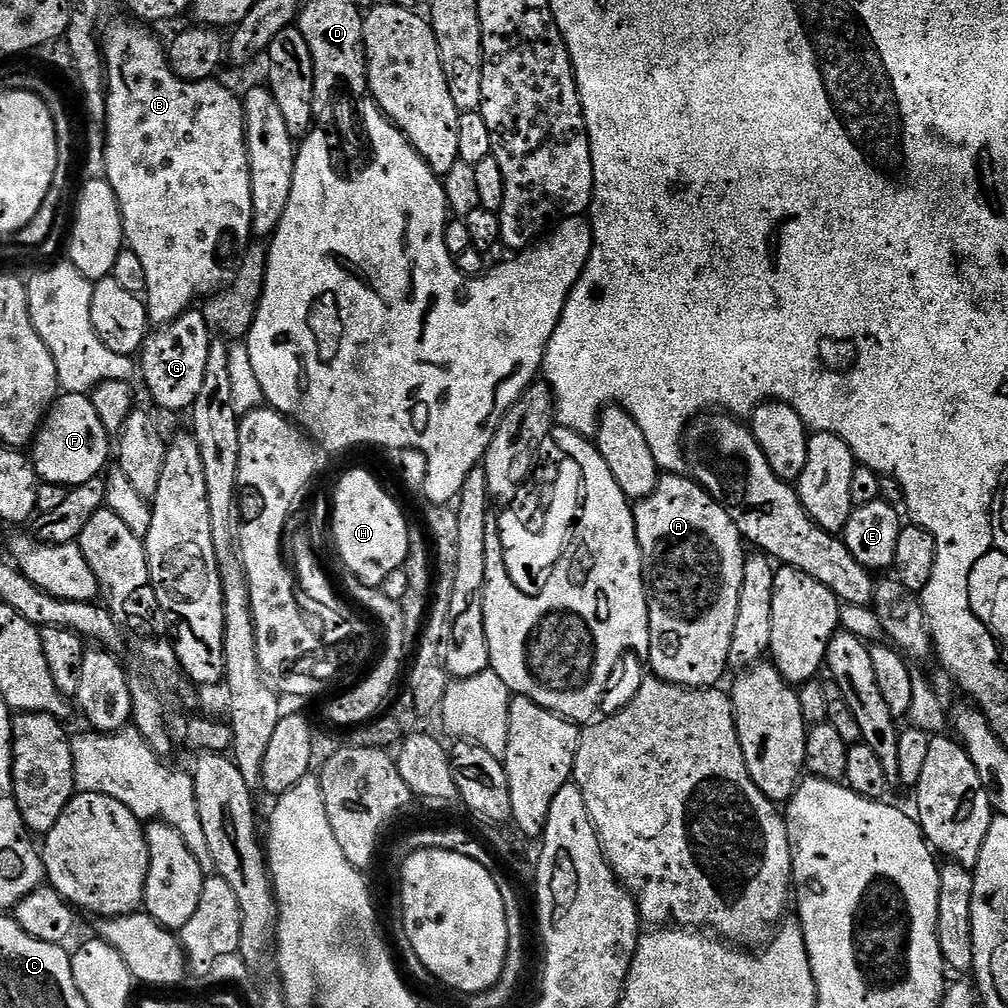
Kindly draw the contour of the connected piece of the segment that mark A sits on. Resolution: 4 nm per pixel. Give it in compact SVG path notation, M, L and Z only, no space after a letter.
M684 474L661 475L654 494L650 494L645 500L635 501L632 513L634 514L634 526L638 534L638 546L642 554L642 574L644 575L644 589L648 599L648 613L650 614L650 650L646 657L646 663L652 667L651 675L657 680L665 680L671 684L677 684L683 688L714 688L723 678L724 672L729 671L728 655L730 654L730 638L734 638L734 618L738 618L738 594L742 594L742 570L746 559L746 541L740 535L738 526L730 518L730 514L724 509L723 504L712 497L700 484Z

